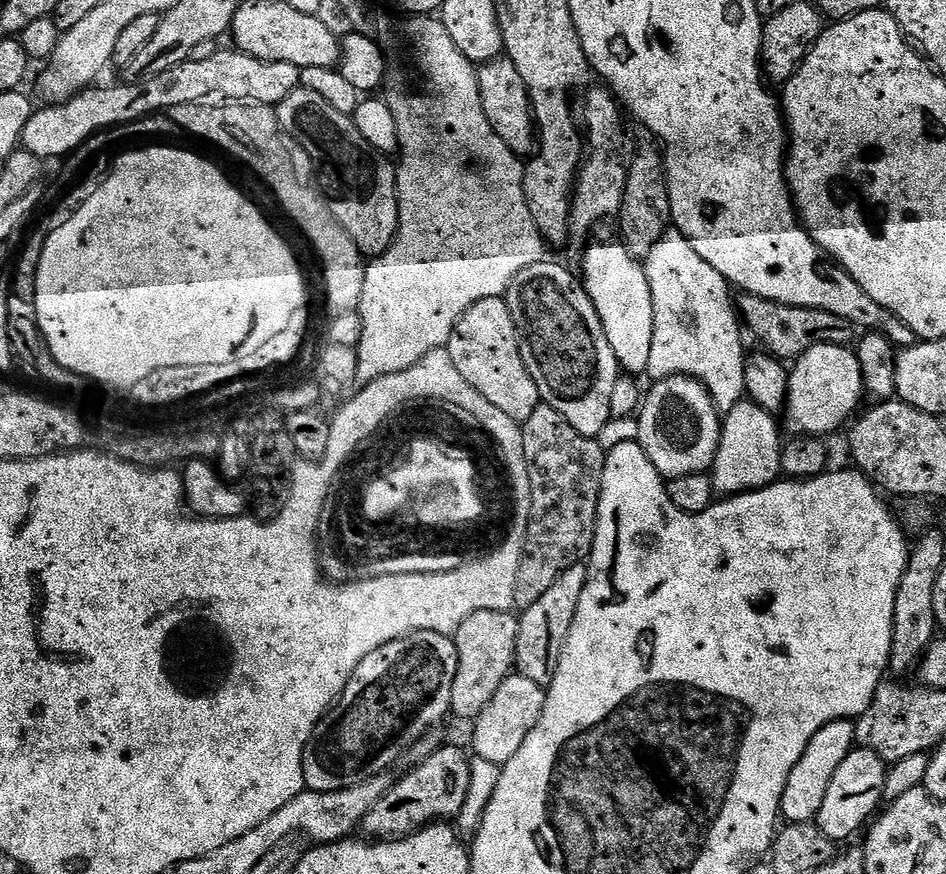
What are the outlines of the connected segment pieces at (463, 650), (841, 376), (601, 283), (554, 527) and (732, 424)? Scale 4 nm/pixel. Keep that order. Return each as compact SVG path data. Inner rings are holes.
M478 610L458 626L454 634L458 650L458 674L454 674L454 690L450 690L451 715L475 722L482 710L490 706L490 698L507 676L513 675L520 642L521 621L515 611Z
M819 344L797 356L791 365L782 420L786 428L788 423L792 436L828 438L831 432L843 429L857 415L860 399L865 396L864 379L855 351L843 344Z
M623 242L617 244L592 244L584 262L584 276L582 275L584 289L588 297L594 302L598 318L602 322L602 330L606 330L603 343L610 346L614 358L619 362L621 369L628 374L647 373L650 360L650 342L653 341L653 302L650 298L649 283L646 282L644 265Z
M540 403L530 414L530 418L522 421L522 450L526 458L523 471L528 475L528 496L532 501L528 504L528 529L524 532L524 549L518 552L518 578L514 582L514 605L517 609L526 610L558 584L561 574L566 574L575 564L584 564L592 555L594 538L596 537L596 519L602 494L602 474L604 473L604 457L606 451L596 438L578 434L558 410L549 404Z
M745 398L731 410L723 413L720 426L720 445L716 460L712 463L710 475L712 484L721 497L737 496L775 484L781 475L780 449L782 447L781 425L777 417L762 410ZM780 427L780 428L779 428Z

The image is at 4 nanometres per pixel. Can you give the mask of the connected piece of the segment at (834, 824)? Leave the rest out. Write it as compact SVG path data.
M853 747L852 753L842 758L842 766L838 766L834 778L830 778L826 798L823 799L822 808L818 810L814 821L816 827L833 842L850 839L860 827L865 827L864 819L868 815L871 817L877 811L876 806L879 803L881 805L885 775L886 765L883 760L879 760L865 748Z

